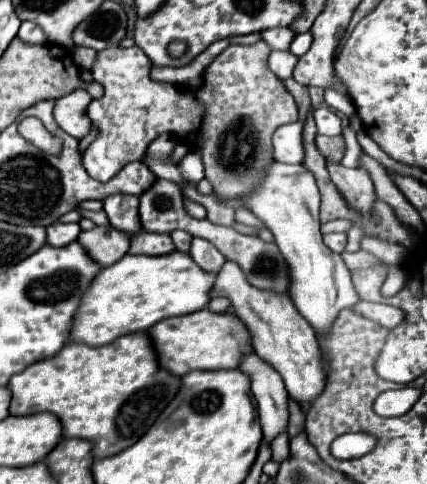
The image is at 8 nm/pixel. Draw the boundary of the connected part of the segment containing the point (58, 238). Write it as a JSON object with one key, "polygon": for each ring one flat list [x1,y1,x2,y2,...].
{"polygon":[[54,223,48,227,48,245,68,245,78,239,80,235,80,225,78,223]]}

